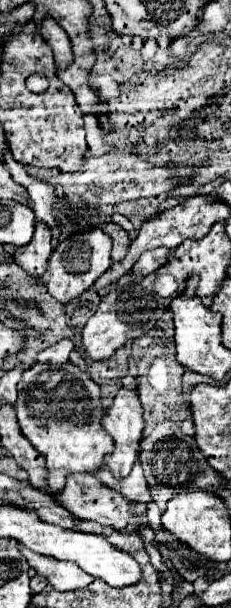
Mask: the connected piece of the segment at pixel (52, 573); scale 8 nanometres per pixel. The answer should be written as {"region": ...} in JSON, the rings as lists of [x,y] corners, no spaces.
{"region":[[[18,545],[18,549],[20,549],[22,555],[26,555],[28,565],[34,567],[40,575],[44,575],[56,591],[82,589],[82,587],[88,587],[94,581],[94,577],[84,573],[76,563],[58,561],[58,559],[34,553],[34,551],[30,551],[28,547],[22,547],[22,545]]]}

